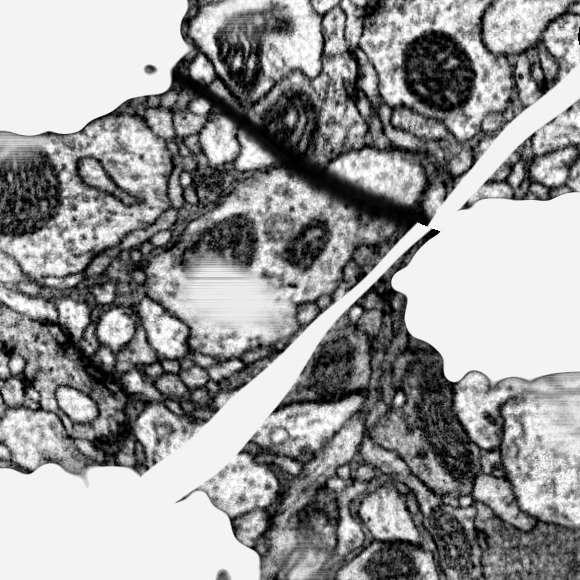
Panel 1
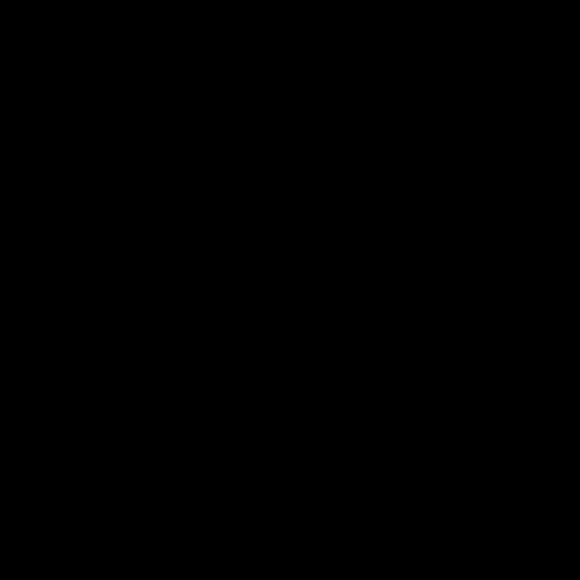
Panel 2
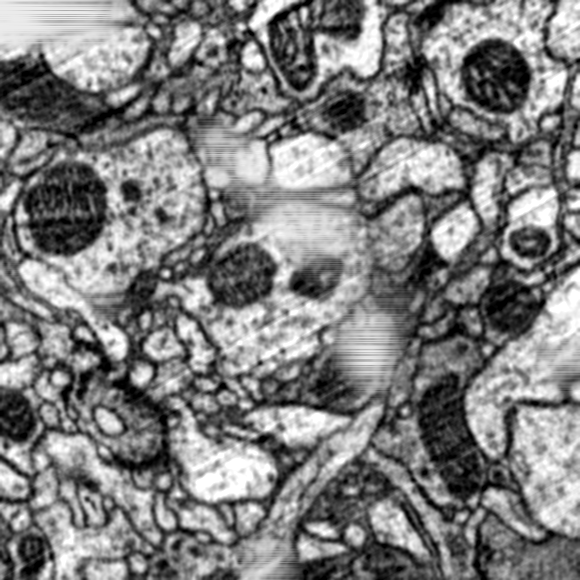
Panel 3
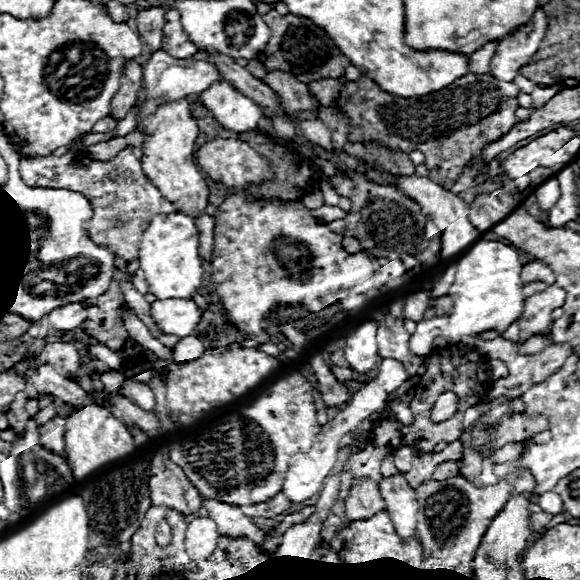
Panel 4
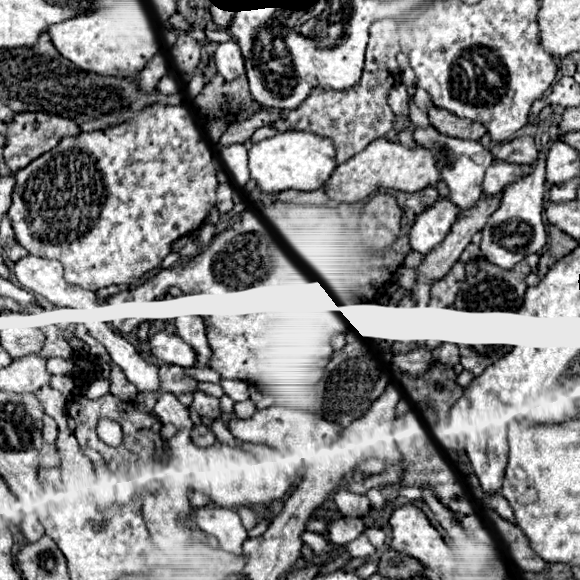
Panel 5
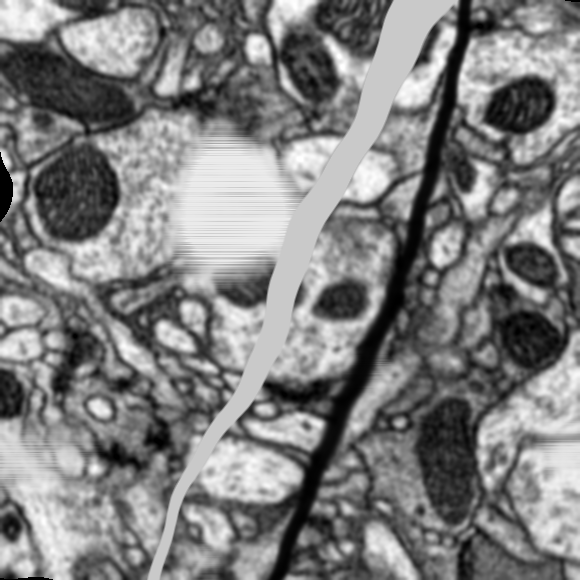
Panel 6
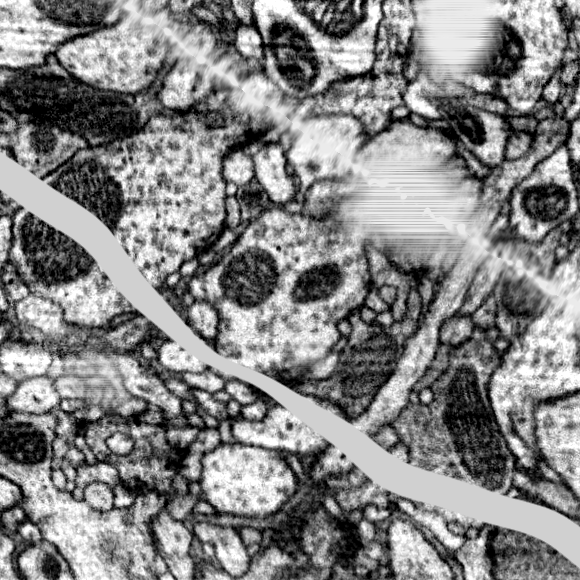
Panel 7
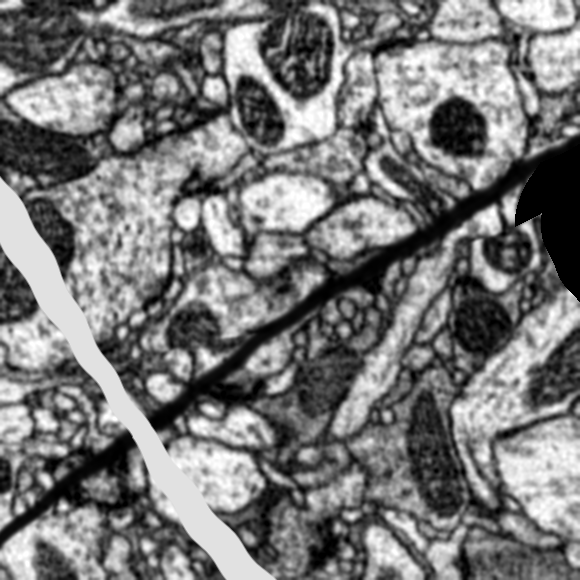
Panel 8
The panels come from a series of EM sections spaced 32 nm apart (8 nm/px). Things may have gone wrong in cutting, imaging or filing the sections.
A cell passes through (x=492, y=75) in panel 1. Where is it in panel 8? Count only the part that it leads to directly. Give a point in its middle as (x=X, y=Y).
(x=460, y=104)

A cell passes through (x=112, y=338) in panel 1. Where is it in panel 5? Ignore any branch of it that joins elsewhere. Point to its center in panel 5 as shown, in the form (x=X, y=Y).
(x=165, y=346)

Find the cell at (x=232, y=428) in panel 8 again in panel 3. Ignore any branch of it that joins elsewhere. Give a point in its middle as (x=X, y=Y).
(x=300, y=427)

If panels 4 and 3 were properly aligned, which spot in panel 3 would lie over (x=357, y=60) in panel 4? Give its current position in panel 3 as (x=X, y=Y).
(x=498, y=358)

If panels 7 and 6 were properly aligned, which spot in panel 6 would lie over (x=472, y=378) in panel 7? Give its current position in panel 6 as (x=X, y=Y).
(x=462, y=413)

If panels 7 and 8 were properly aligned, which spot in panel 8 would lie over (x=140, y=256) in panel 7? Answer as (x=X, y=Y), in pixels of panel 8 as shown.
(x=89, y=306)

